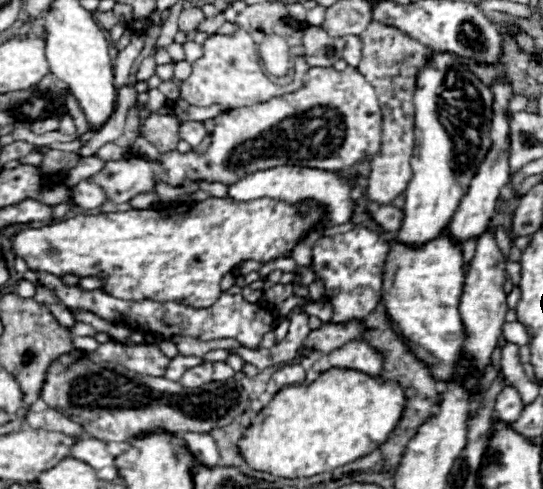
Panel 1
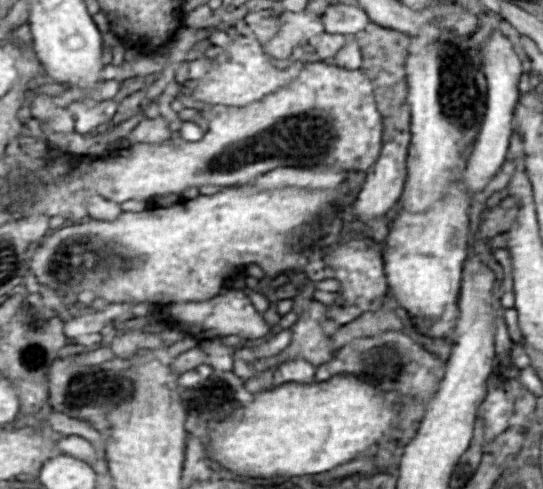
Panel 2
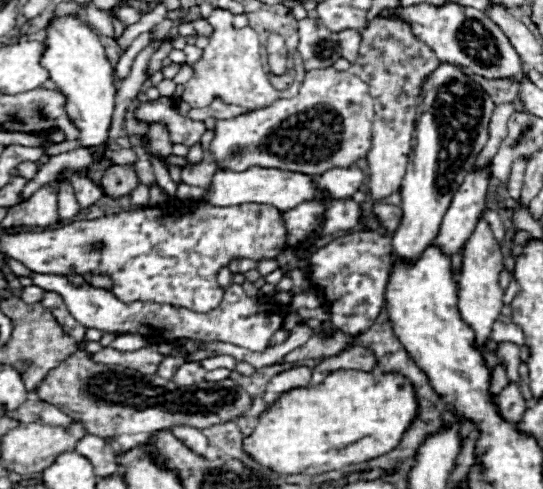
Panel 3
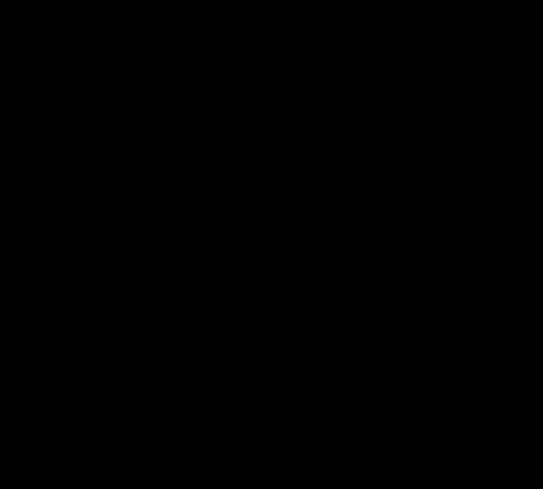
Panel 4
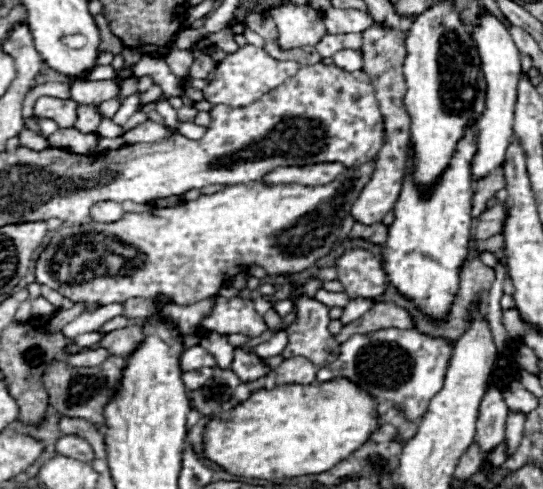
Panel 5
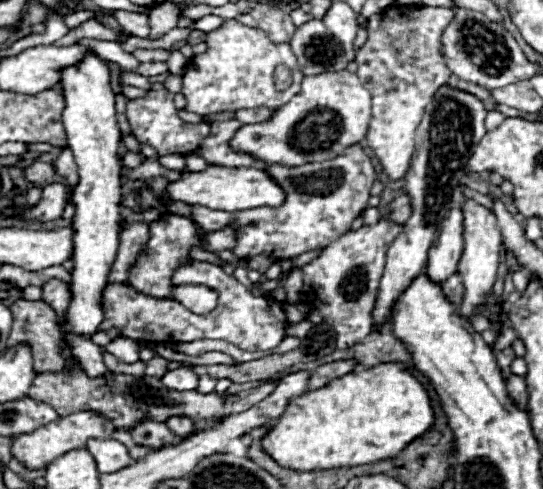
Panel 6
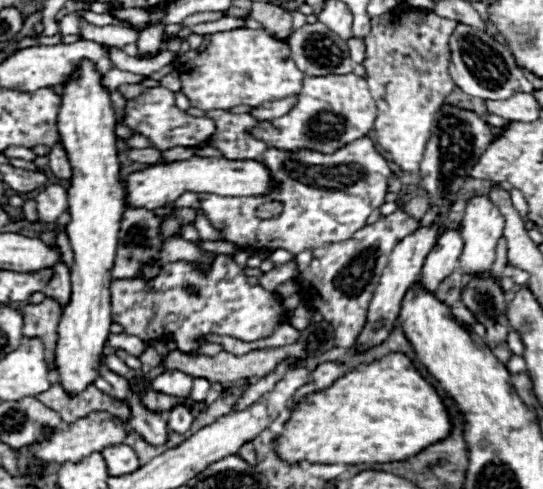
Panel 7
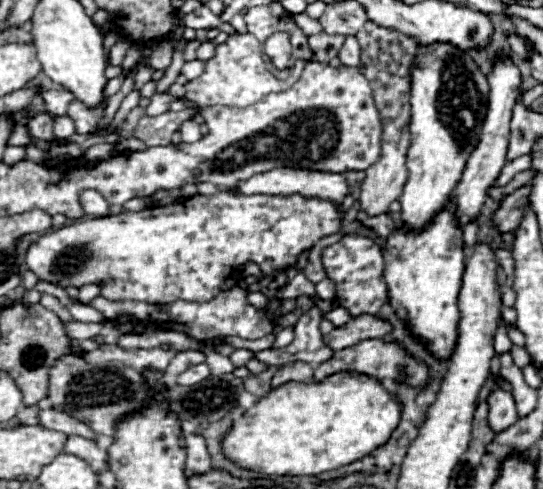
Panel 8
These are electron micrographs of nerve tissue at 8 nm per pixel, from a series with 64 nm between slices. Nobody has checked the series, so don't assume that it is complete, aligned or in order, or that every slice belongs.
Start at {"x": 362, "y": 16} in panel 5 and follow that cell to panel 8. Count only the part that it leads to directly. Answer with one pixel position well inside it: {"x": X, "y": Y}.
{"x": 349, "y": 17}

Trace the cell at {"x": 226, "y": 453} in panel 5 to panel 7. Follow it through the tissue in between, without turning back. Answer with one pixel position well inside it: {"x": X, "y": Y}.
{"x": 386, "y": 410}

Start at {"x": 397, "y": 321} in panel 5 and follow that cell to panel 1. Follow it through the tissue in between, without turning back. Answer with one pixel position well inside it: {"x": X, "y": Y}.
{"x": 328, "y": 338}

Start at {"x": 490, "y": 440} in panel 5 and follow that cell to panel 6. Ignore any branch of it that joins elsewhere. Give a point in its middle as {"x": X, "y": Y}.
{"x": 516, "y": 386}

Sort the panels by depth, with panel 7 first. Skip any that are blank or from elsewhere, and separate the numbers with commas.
7, 6, 3, 1, 8, 2, 5

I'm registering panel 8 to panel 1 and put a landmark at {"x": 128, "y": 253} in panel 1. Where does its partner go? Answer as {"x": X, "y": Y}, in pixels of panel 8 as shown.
{"x": 128, "y": 255}

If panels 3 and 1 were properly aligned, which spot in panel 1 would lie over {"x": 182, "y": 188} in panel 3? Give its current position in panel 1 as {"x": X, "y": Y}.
{"x": 191, "y": 191}

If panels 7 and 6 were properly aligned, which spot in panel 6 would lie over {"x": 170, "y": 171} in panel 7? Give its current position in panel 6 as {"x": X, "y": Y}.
{"x": 166, "y": 181}

